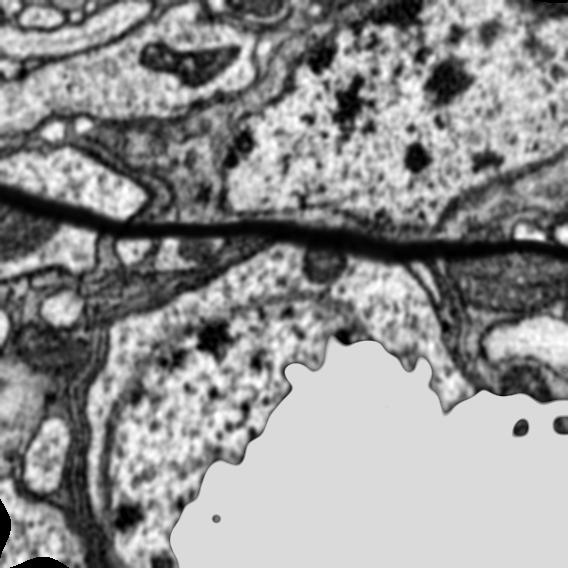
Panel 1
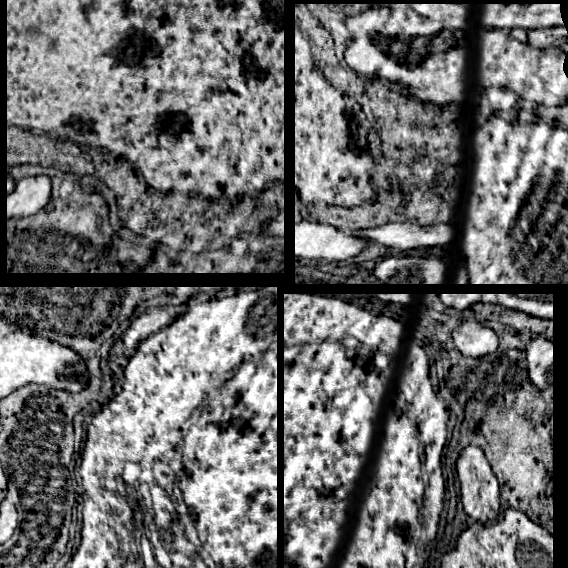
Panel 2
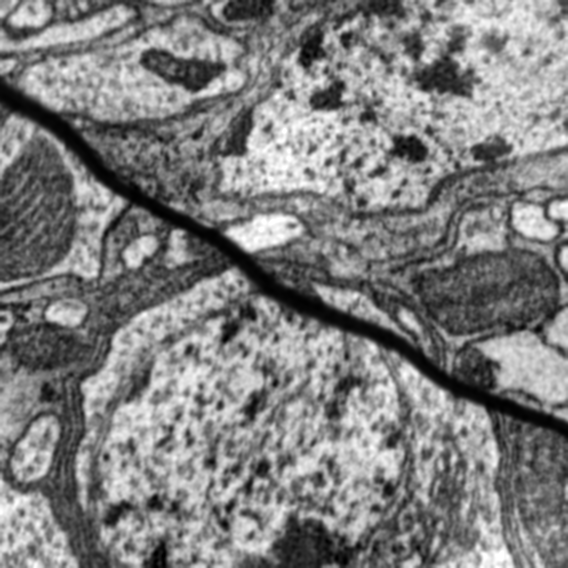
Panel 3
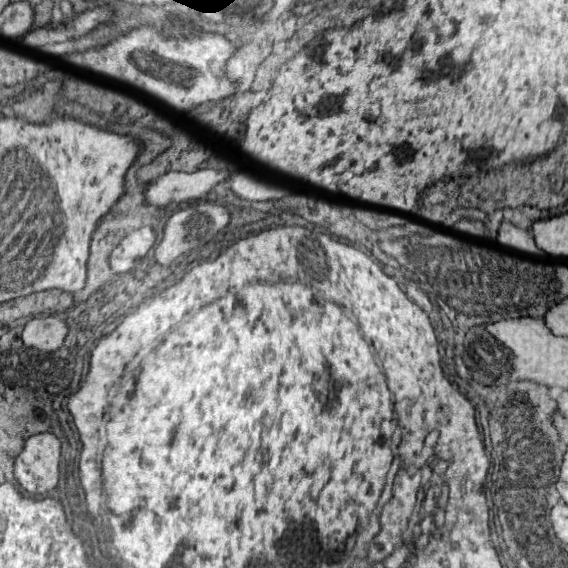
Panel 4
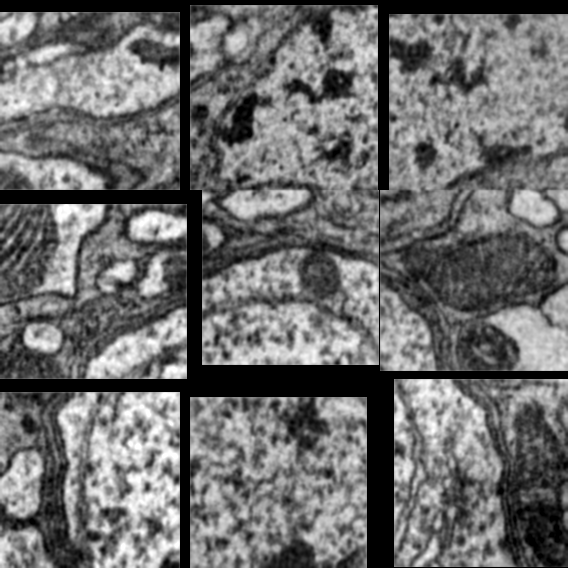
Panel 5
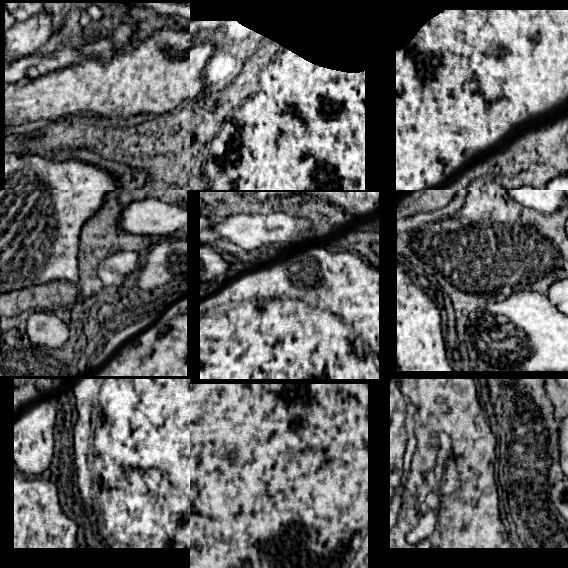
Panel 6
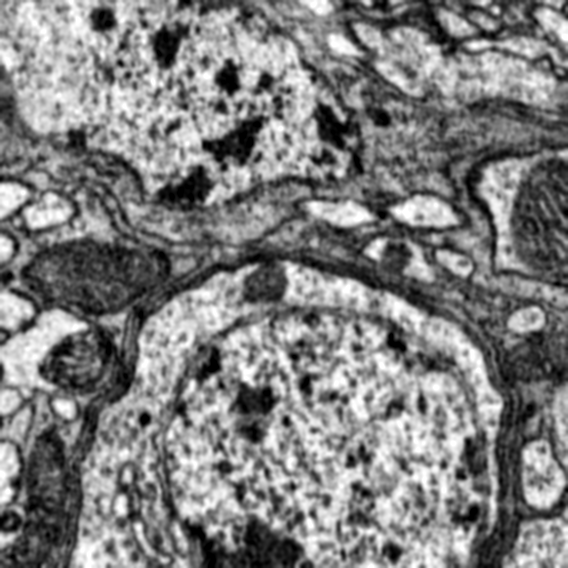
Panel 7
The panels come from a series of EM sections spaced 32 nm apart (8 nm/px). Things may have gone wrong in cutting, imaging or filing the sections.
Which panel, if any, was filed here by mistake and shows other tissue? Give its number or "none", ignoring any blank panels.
none

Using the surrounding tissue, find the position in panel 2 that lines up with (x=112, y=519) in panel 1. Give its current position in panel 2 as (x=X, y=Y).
(x=414, y=533)

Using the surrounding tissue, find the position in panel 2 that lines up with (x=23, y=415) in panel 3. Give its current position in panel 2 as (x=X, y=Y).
(x=498, y=453)

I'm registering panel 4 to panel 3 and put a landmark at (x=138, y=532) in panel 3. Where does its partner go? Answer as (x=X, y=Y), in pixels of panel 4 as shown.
(x=156, y=536)

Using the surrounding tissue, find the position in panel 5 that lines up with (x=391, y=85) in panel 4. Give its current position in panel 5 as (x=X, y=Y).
(x=407, y=82)

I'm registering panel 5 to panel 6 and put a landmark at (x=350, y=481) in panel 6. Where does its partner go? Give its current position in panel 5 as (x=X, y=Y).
(x=353, y=501)

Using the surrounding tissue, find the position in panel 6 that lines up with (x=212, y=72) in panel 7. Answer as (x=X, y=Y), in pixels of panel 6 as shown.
(x=345, y=100)

